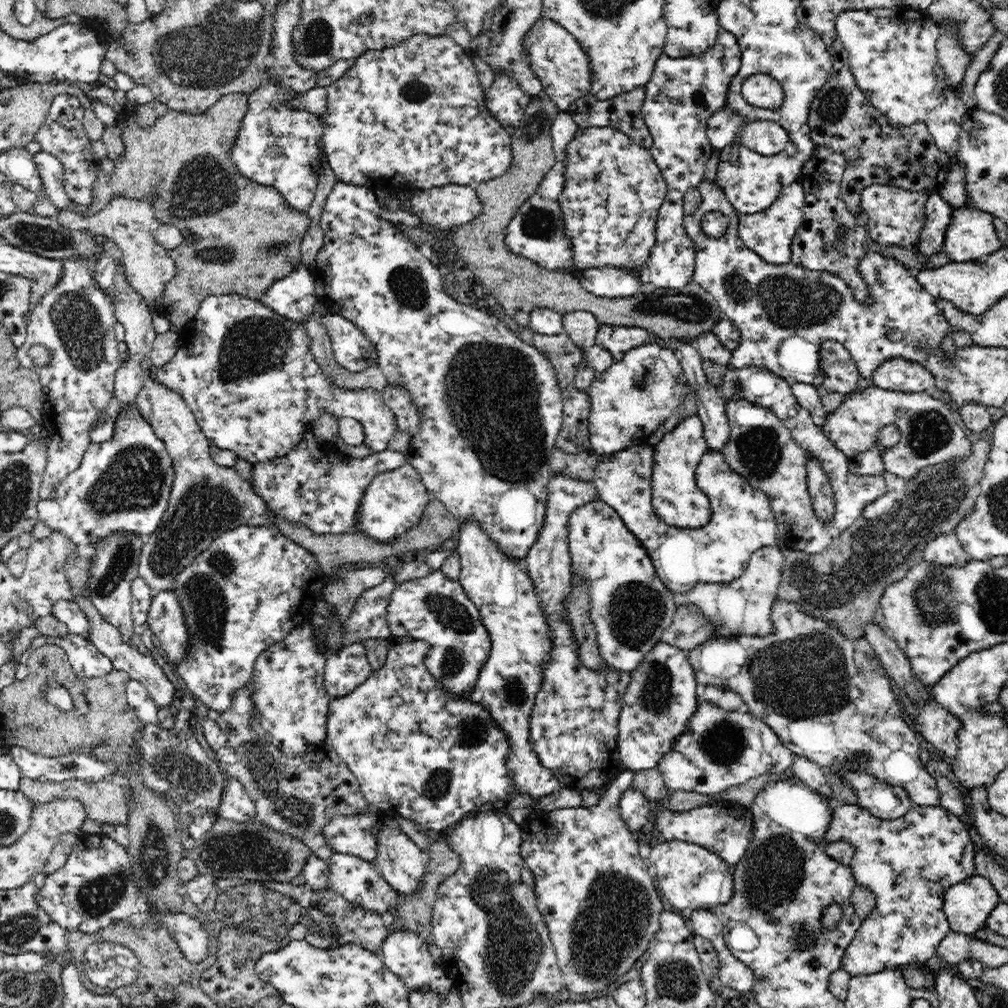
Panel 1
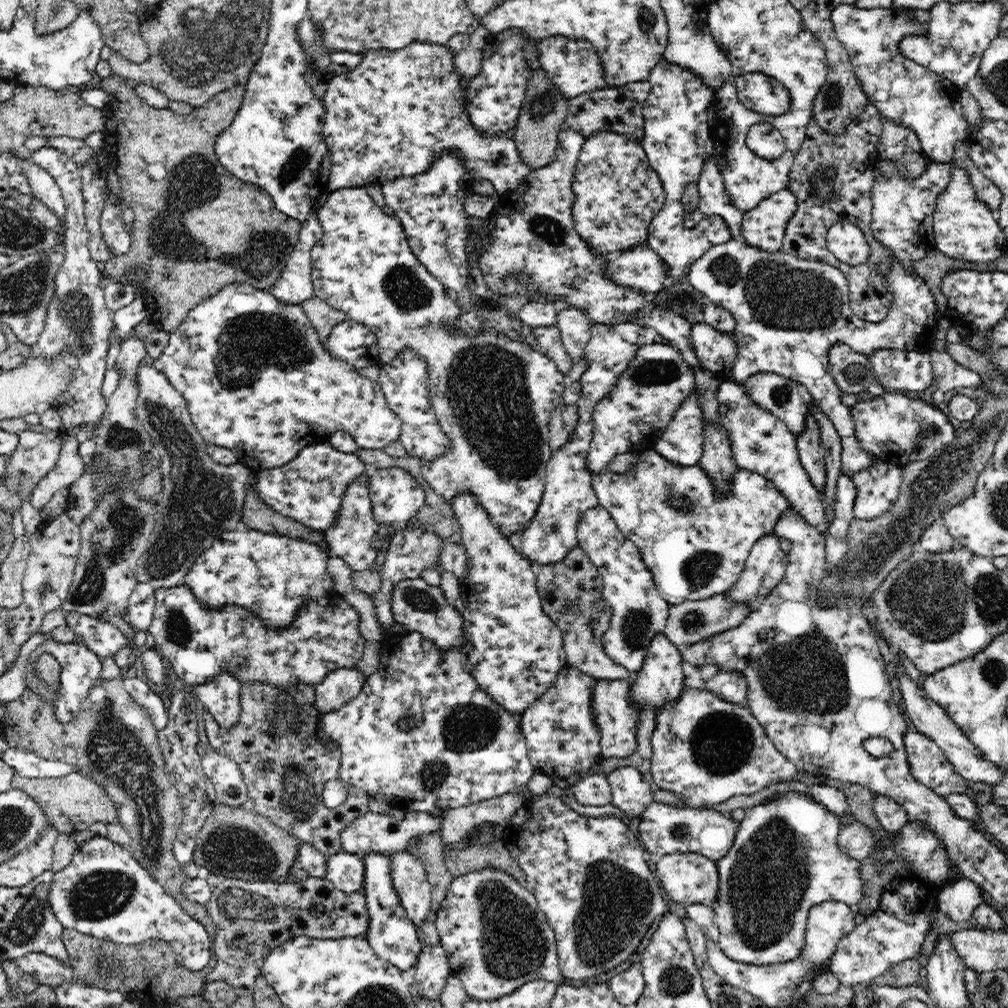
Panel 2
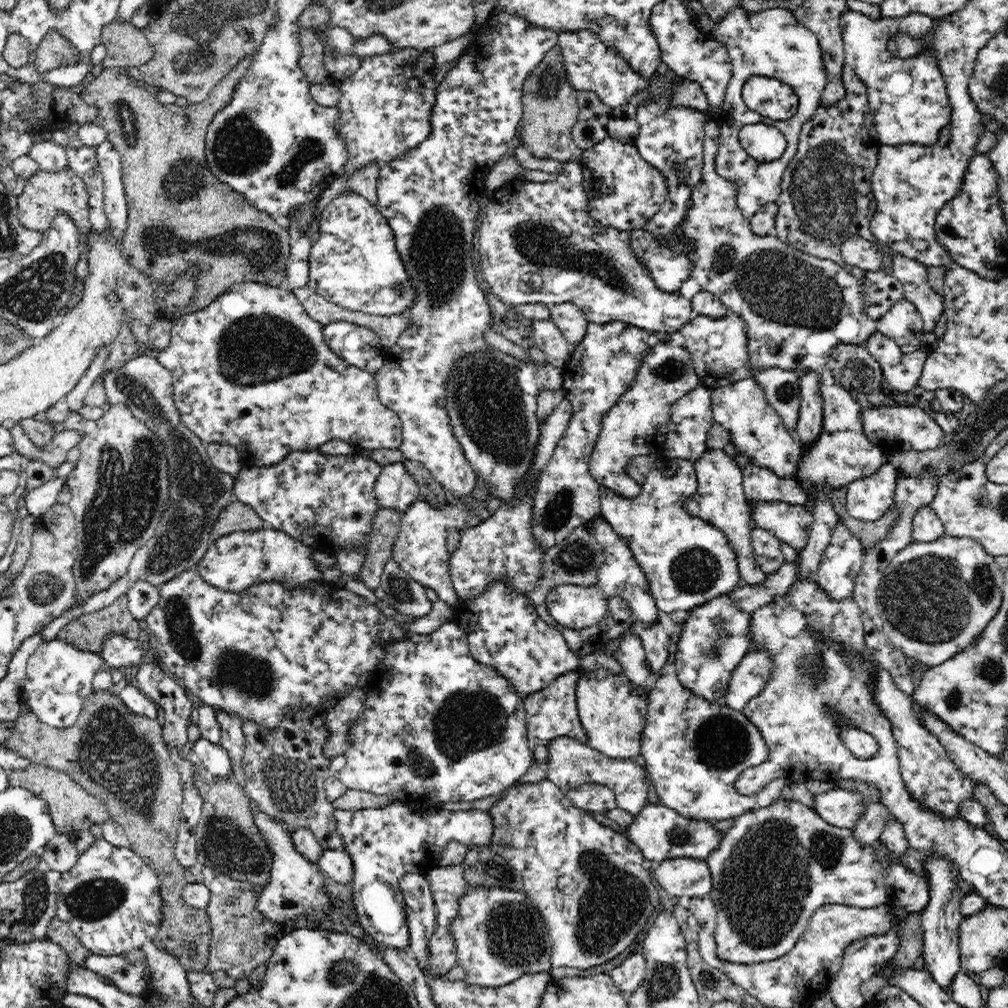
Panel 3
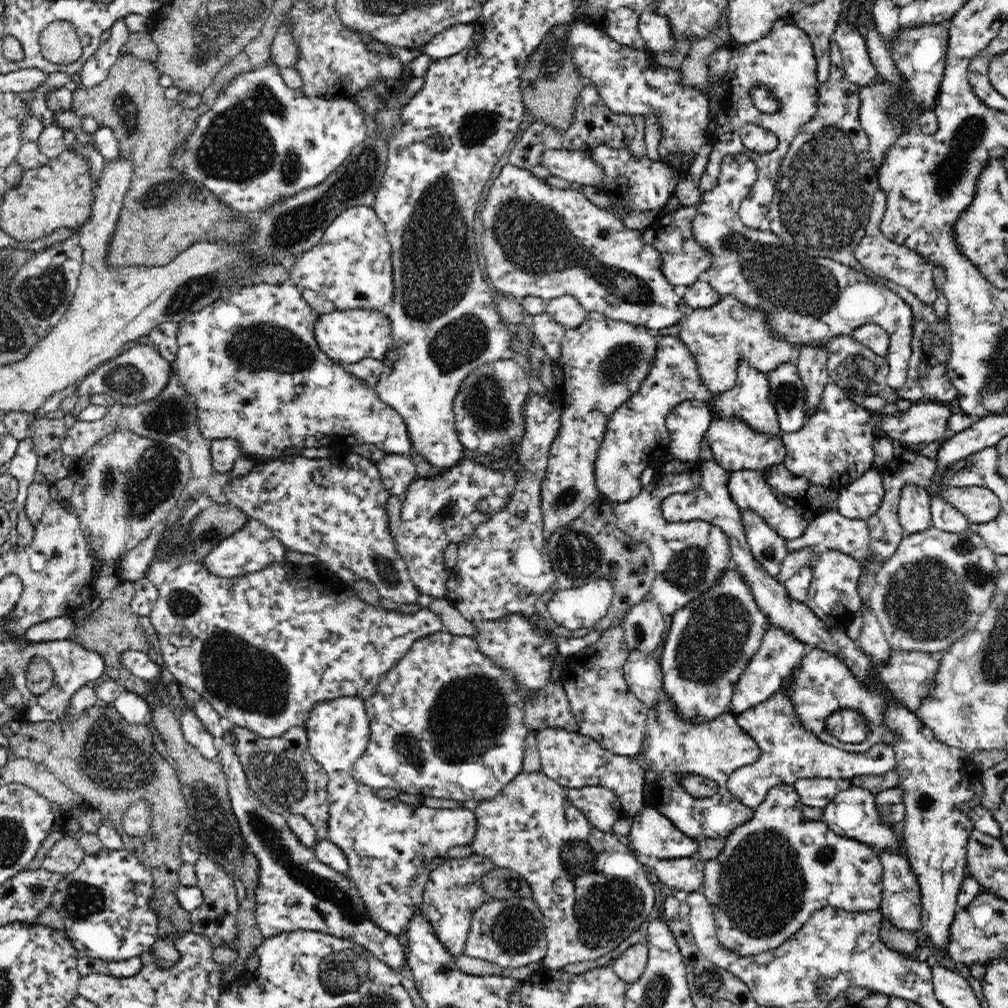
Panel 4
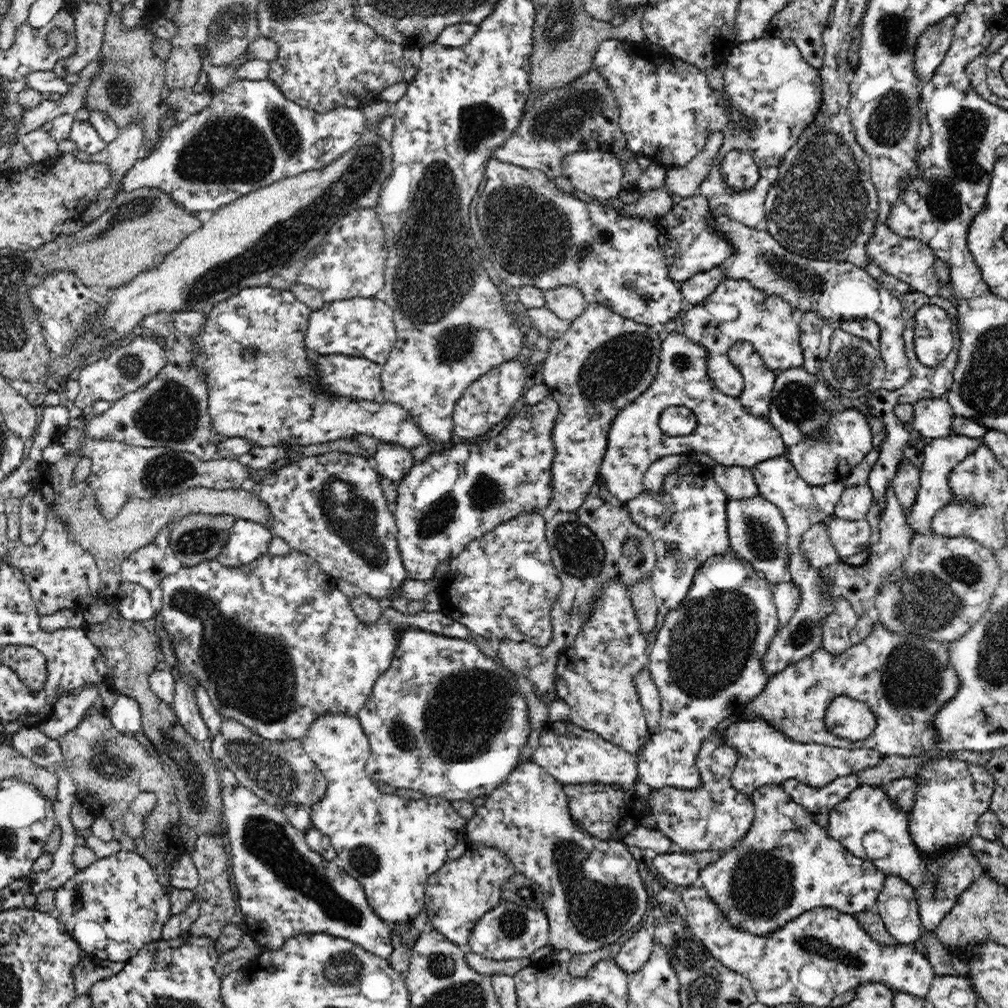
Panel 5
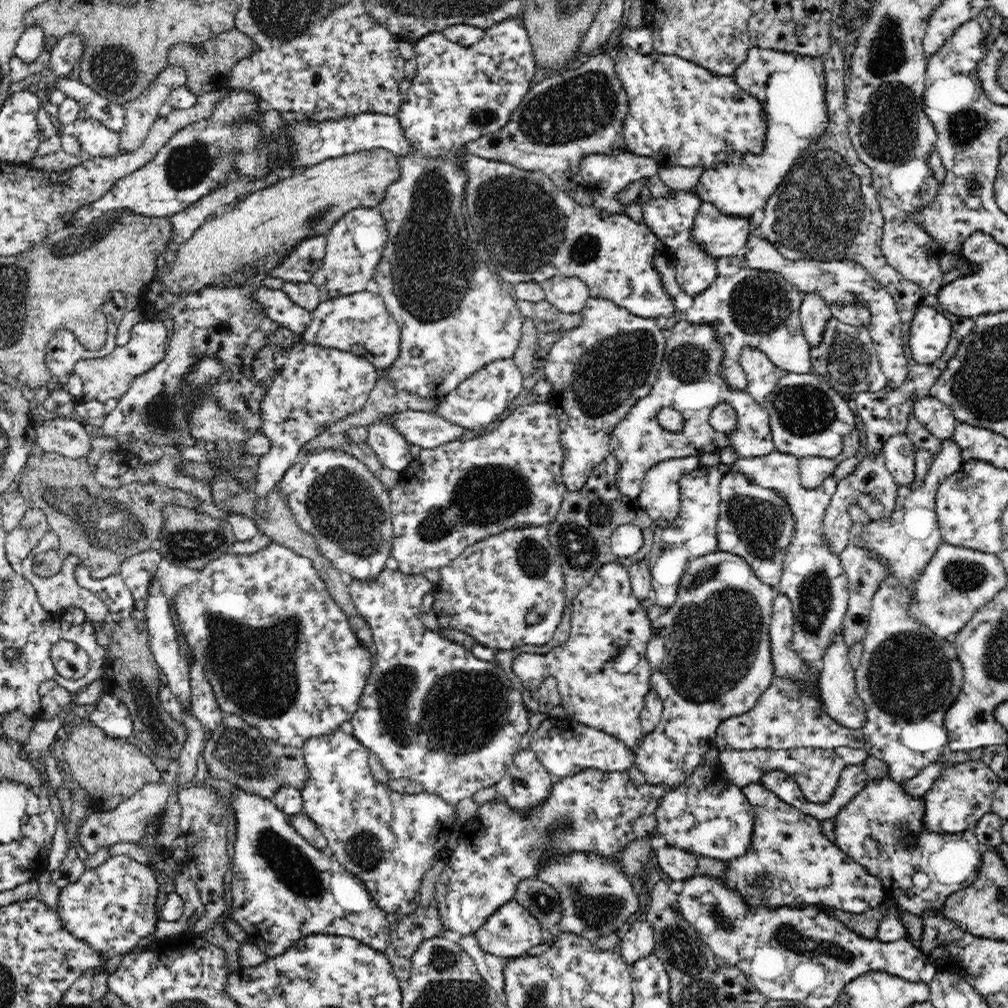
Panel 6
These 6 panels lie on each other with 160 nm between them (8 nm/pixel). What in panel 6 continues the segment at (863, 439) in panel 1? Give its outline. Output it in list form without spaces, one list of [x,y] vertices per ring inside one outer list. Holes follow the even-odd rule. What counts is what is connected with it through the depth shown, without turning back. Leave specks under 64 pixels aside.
[[[928,396],[915,402],[913,414],[929,433],[944,441],[951,439],[957,425],[957,418],[941,400]]]

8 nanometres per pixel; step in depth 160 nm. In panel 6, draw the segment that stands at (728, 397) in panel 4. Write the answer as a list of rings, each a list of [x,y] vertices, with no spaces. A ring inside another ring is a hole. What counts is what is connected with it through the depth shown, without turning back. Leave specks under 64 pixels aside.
[[[744,346],[740,352],[740,364],[746,375],[745,388],[756,403],[766,403],[769,394],[776,388],[780,378],[787,373],[775,366],[770,359],[759,350]]]

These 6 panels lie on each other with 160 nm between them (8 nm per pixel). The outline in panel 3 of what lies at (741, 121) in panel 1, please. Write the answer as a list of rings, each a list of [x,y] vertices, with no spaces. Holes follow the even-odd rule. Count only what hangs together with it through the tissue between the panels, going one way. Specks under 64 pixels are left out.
[[[761,122],[742,127],[738,132],[737,140],[744,150],[756,160],[780,158],[787,145],[785,136],[780,130]]]

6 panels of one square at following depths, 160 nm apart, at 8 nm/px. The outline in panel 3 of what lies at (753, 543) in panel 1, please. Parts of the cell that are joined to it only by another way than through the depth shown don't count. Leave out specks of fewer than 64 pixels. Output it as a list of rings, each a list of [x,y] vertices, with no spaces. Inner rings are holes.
[[[660,456],[641,484],[639,496],[628,498],[616,495],[610,488],[601,486],[600,514],[612,525],[614,532],[628,541],[629,549],[644,570],[649,582],[649,591],[663,616],[676,610],[691,611],[713,598],[728,595],[741,579],[737,555],[729,543],[728,536],[716,525],[693,516],[693,513],[688,514],[684,509],[684,502],[688,498],[692,499],[697,490],[697,475],[693,462],[664,456]],[[752,463],[742,469],[742,473],[749,511],[750,506],[758,502],[782,502],[794,506],[807,504],[807,493],[798,486],[796,479],[783,479]]]

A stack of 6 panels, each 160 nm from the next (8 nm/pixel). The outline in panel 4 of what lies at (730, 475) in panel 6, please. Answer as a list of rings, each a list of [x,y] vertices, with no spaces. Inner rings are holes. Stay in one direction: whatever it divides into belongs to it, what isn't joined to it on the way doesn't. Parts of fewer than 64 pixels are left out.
[[[741,511],[741,517],[745,537],[754,558],[769,576],[777,578],[789,553],[786,549],[786,539],[778,535],[758,513]]]

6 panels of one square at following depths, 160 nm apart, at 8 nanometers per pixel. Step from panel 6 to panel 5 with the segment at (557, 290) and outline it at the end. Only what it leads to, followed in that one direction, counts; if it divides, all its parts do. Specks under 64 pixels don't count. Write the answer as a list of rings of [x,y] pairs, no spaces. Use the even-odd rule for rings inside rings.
[[[556,287],[543,291],[543,295],[545,296],[544,306],[569,323],[586,310],[588,303],[576,287]]]

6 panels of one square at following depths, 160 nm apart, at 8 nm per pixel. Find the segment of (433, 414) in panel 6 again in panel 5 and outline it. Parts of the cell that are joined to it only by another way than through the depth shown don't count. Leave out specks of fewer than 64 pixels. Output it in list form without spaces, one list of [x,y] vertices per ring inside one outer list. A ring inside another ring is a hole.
[[[262,285],[240,290],[206,313],[206,322],[191,341],[194,343],[191,362],[198,369],[198,375],[206,379],[211,431],[227,439],[238,437],[250,440],[251,444],[262,448],[283,444],[312,446],[332,440],[355,440],[357,435],[374,438],[379,443],[400,444],[407,450],[429,445],[430,440],[420,431],[418,423],[400,405],[381,399],[366,401],[334,396],[333,392],[321,388],[313,355],[305,346],[311,313],[311,308],[298,300],[288,288],[281,290]]]

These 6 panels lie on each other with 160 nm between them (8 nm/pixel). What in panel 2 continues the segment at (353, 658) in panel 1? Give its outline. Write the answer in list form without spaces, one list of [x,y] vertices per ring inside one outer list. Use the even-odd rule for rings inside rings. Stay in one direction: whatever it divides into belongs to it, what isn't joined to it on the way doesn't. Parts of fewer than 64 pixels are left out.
[[[357,667],[328,672],[326,678],[315,686],[315,708],[322,714],[342,708],[347,701],[358,696],[366,678]]]

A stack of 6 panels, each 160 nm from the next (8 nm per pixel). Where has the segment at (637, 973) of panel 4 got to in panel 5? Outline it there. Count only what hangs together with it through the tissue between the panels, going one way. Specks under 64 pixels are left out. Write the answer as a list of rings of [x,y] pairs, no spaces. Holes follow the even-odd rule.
[[[649,927],[638,930],[636,934],[621,947],[616,954],[615,961],[624,972],[633,974],[638,972],[641,966],[650,958],[655,942]]]

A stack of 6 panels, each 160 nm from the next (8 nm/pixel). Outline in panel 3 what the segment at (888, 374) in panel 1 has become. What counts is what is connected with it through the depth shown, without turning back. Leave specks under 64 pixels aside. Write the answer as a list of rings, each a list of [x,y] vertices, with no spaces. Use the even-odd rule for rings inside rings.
[[[876,331],[865,340],[863,347],[878,361],[887,386],[895,392],[908,392],[918,385],[928,352],[904,354],[898,343]]]

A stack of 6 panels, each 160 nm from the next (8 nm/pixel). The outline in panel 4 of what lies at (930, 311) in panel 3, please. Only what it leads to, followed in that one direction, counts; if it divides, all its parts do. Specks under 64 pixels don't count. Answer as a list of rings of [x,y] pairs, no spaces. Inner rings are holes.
[[[878,189],[873,196],[872,204],[870,204],[870,214],[865,227],[865,236],[854,248],[854,256],[858,262],[878,274],[884,276],[888,280],[904,287],[909,294],[914,294],[922,303],[933,306],[933,302],[937,299],[939,291],[934,284],[934,263],[928,259],[922,258],[916,250],[912,250],[902,245],[897,245],[892,240],[886,238],[881,230],[881,222],[886,210],[886,193],[882,189]]]

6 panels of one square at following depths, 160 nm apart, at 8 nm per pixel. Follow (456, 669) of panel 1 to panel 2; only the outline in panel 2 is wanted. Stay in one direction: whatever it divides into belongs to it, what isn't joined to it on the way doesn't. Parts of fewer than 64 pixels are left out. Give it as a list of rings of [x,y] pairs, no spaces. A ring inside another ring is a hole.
[[[421,577],[397,582],[391,592],[391,612],[396,623],[406,631],[419,632],[425,639],[430,639],[438,647],[438,651],[458,649],[468,656],[473,650],[473,643],[464,633],[464,620],[446,599],[440,587],[428,584]]]

